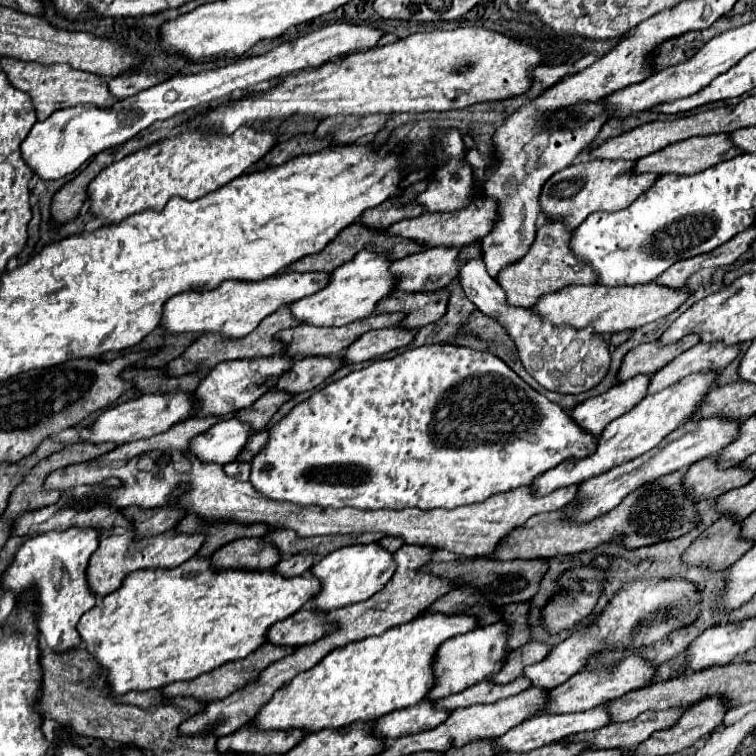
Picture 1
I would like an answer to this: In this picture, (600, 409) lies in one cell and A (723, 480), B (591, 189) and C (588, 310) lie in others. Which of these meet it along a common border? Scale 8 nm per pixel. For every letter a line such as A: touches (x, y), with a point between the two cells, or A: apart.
A: apart
B: apart
C: apart

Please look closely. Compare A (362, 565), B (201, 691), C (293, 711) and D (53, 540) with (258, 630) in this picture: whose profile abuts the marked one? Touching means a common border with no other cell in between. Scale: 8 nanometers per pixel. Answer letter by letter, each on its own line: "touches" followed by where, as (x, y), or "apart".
A: touches (319, 585)
B: touches (214, 668)
C: apart
D: touches (80, 618)

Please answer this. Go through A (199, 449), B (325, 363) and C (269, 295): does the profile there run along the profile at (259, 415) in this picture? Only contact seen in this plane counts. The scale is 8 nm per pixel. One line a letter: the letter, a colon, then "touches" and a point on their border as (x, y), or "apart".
A: touches (246, 422)
B: touches (285, 391)
C: apart

